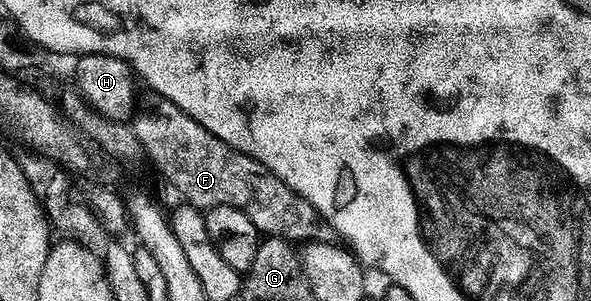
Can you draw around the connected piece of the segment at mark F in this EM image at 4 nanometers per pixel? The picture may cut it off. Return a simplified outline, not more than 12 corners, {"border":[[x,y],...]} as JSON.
{"border":[[159,96],[131,119],[190,205],[244,210],[272,240],[320,213],[258,160]]}

